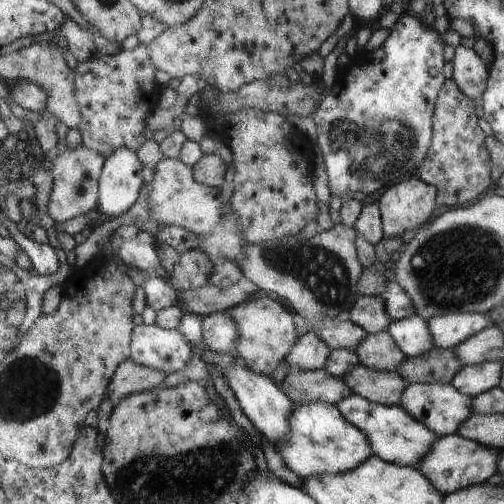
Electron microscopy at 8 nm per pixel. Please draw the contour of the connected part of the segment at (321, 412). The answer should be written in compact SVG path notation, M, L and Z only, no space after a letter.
M322 401L296 402L288 426L288 438L280 440L275 446L284 464L303 480L320 474L350 472L374 455L374 448L370 446L366 434L363 435L357 426L347 420L336 405Z

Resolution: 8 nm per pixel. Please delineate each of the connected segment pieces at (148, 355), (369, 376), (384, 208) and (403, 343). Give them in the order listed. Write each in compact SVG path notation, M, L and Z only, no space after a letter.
M141 324L135 328L133 358L136 364L174 374L192 360L192 343L180 330Z
M364 365L350 368L342 379L352 393L386 406L399 405L407 385L406 380L396 371L371 369Z
M418 176L389 185L377 204L383 222L383 235L400 238L406 228L426 224L434 212L434 198L434 185L425 183Z
M418 315L390 322L387 330L394 344L406 357L417 357L434 350L434 338L428 322Z

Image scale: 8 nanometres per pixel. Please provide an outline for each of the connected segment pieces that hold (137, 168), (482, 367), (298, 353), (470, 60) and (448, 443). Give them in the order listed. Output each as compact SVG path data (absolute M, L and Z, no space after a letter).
M128 146L110 156L101 178L99 210L111 218L130 210L144 188L143 168L139 153Z
M501 362L464 365L451 384L466 396L475 397L499 386Z
M312 330L304 334L292 346L292 350L286 356L285 361L288 366L294 366L297 370L309 371L325 369L330 352L332 352L330 346Z
M460 45L449 53L449 58L453 68L451 79L471 99L482 98L488 82L489 69L474 48Z
M442 435L434 440L434 446L426 452L417 468L434 484L438 492L446 495L492 481L498 476L498 454L501 450L494 450L490 446L482 446L470 438L461 435Z

